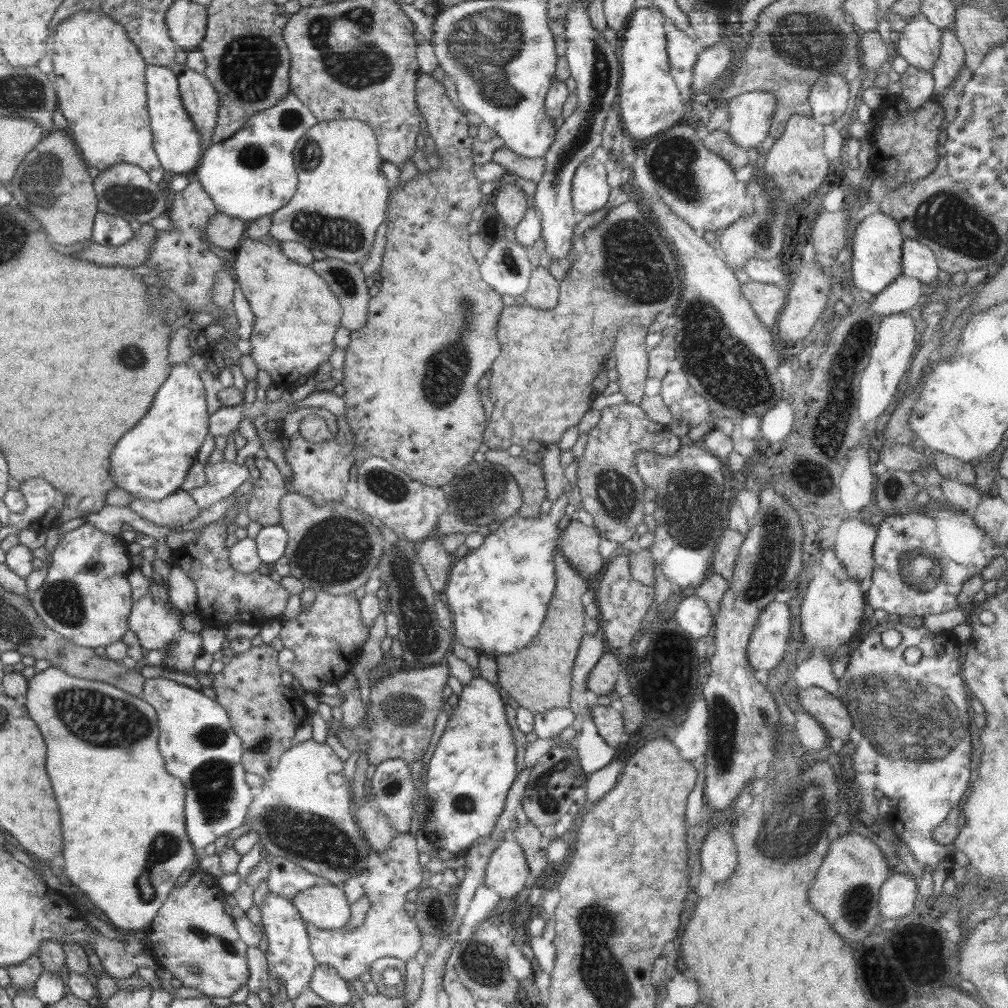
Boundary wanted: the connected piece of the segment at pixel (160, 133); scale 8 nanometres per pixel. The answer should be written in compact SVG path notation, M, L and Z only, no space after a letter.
M148 65L145 71L147 109L149 112L153 147L164 170L175 174L187 173L199 164L204 152L200 135L184 108L179 84L171 67Z

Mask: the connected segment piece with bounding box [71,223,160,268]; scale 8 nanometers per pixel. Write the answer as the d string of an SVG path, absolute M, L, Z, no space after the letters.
M146 223L124 244L104 245L92 241L71 256L100 266L139 267L148 262L149 250L159 232L151 223Z

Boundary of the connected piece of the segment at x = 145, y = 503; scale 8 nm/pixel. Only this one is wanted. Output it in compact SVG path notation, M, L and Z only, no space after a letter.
M178 489L164 500L132 499L129 507L142 518L148 519L156 526L181 528L197 518L201 508L187 491Z

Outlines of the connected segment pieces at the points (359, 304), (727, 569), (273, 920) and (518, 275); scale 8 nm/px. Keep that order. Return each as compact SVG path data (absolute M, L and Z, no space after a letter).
M336 258L314 260L310 266L324 281L338 299L343 311L341 326L348 331L360 331L368 322L368 306L371 296L366 277L356 264Z
M730 528L726 529L719 538L719 543L715 548L711 572L718 573L727 581L730 581L733 577L736 559L744 539L744 533Z
M269 892L260 908L263 934L268 940L265 953L270 974L281 983L282 994L294 1000L309 986L317 962L310 950L305 921L292 901Z
M500 239L489 245L486 258L479 263L482 280L500 295L522 301L534 270L527 249L517 242Z

